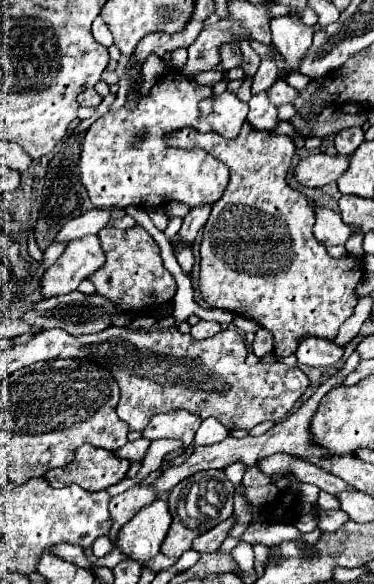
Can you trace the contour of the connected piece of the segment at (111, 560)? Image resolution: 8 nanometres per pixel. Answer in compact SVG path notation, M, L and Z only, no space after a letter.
M92 547L83 548L86 555L88 555L88 559L90 559L90 563L93 566L107 566L109 568L114 568L118 563L122 562L125 559L130 559L128 556L124 555L119 548L114 547L113 550L104 557L98 559L92 551Z

